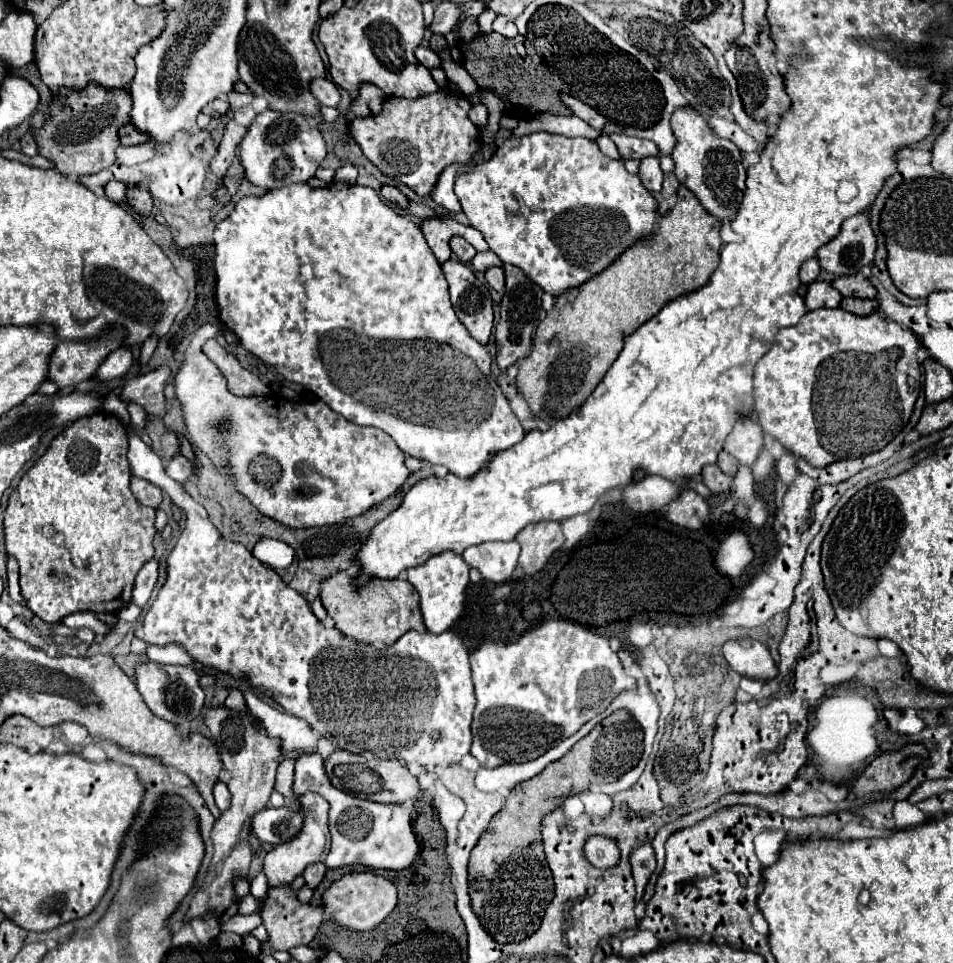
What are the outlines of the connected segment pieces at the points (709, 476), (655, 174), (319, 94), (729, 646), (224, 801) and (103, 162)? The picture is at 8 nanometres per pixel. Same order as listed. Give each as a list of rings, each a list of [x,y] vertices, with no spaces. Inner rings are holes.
[[[716,464],[714,466],[706,466],[702,470],[702,482],[714,492],[714,494],[728,494],[732,490],[732,478],[726,476]]]
[[[644,158],[642,164],[640,164],[640,172],[638,172],[642,184],[652,192],[652,194],[658,194],[660,188],[662,188],[662,170],[660,170],[660,164],[658,164],[658,158]]]
[[[318,78],[318,80],[312,80],[312,92],[314,96],[320,100],[322,106],[338,106],[340,102],[340,90],[336,88],[336,84],[328,78]]]
[[[752,638],[730,640],[724,644],[724,656],[728,666],[744,678],[754,680],[772,680],[778,674],[778,668],[764,644]]]
[[[218,782],[218,784],[214,786],[214,800],[216,800],[216,806],[218,806],[222,812],[230,808],[230,792],[228,792],[226,784]]]
[[[90,86],[82,92],[62,90],[60,100],[50,104],[50,120],[34,130],[38,154],[52,160],[56,170],[64,176],[94,174],[114,164],[114,150],[120,146],[118,128],[130,122],[130,94],[128,90],[110,92],[102,86]]]

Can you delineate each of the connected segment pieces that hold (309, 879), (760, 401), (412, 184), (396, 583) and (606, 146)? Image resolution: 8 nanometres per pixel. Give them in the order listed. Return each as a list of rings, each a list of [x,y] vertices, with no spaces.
[[[320,862],[320,864],[312,864],[312,866],[308,866],[306,868],[306,872],[304,872],[304,882],[306,882],[306,886],[310,886],[312,890],[322,882],[322,878],[324,878],[324,872],[326,872],[326,866]]]
[[[834,308],[834,310],[812,310],[812,312],[806,312],[800,320],[800,324],[796,326],[788,326],[788,328],[782,328],[770,348],[770,352],[766,352],[756,368],[754,368],[754,412],[758,414],[758,424],[762,426],[764,434],[776,438],[788,452],[804,458],[806,462],[810,462],[812,466],[828,466],[832,462],[838,462],[838,460],[848,460],[848,458],[860,458],[860,456],[866,456],[866,454],[872,454],[872,452],[878,452],[882,450],[894,436],[900,434],[900,430],[908,424],[910,420],[910,414],[914,410],[914,402],[918,398],[918,392],[920,392],[920,362],[918,362],[918,350],[920,350],[920,338],[896,324],[896,322],[886,322],[884,318],[880,318],[876,312],[866,316],[866,318],[858,318],[842,308]]]
[[[438,90],[418,98],[388,96],[380,114],[356,118],[350,132],[364,156],[386,176],[404,182],[418,196],[428,196],[438,174],[452,162],[468,162],[480,146],[478,128],[470,122],[468,96],[450,90]]]
[[[354,566],[346,572],[334,574],[326,584],[320,588],[322,604],[328,616],[334,620],[334,626],[344,634],[358,642],[382,642],[394,644],[402,634],[408,630],[424,632],[426,626],[422,622],[420,606],[418,606],[418,592],[414,586],[402,578],[386,582],[386,584],[370,584],[370,588],[362,588],[362,592],[350,592],[350,576],[354,576]]]
[[[600,136],[596,142],[598,142],[600,150],[602,150],[606,156],[610,156],[610,158],[614,158],[614,160],[620,160],[620,154],[616,152],[616,144],[614,144],[608,136]]]

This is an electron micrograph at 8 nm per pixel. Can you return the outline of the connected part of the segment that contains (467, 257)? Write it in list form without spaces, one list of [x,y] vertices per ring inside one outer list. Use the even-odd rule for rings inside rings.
[[[454,236],[452,240],[450,240],[452,244],[452,252],[456,254],[456,258],[460,260],[460,262],[464,262],[464,264],[468,264],[468,262],[472,262],[472,258],[474,258],[474,254],[476,254],[476,250],[474,250],[474,246],[472,244],[468,244],[464,238],[460,238],[460,236]]]

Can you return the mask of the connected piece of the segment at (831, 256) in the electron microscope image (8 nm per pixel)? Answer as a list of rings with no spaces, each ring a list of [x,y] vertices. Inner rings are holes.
[[[860,212],[848,218],[842,224],[840,234],[818,250],[818,260],[822,270],[846,276],[860,272],[860,258],[862,266],[866,266],[874,260],[874,254],[876,234],[870,226],[870,216],[868,212]]]

